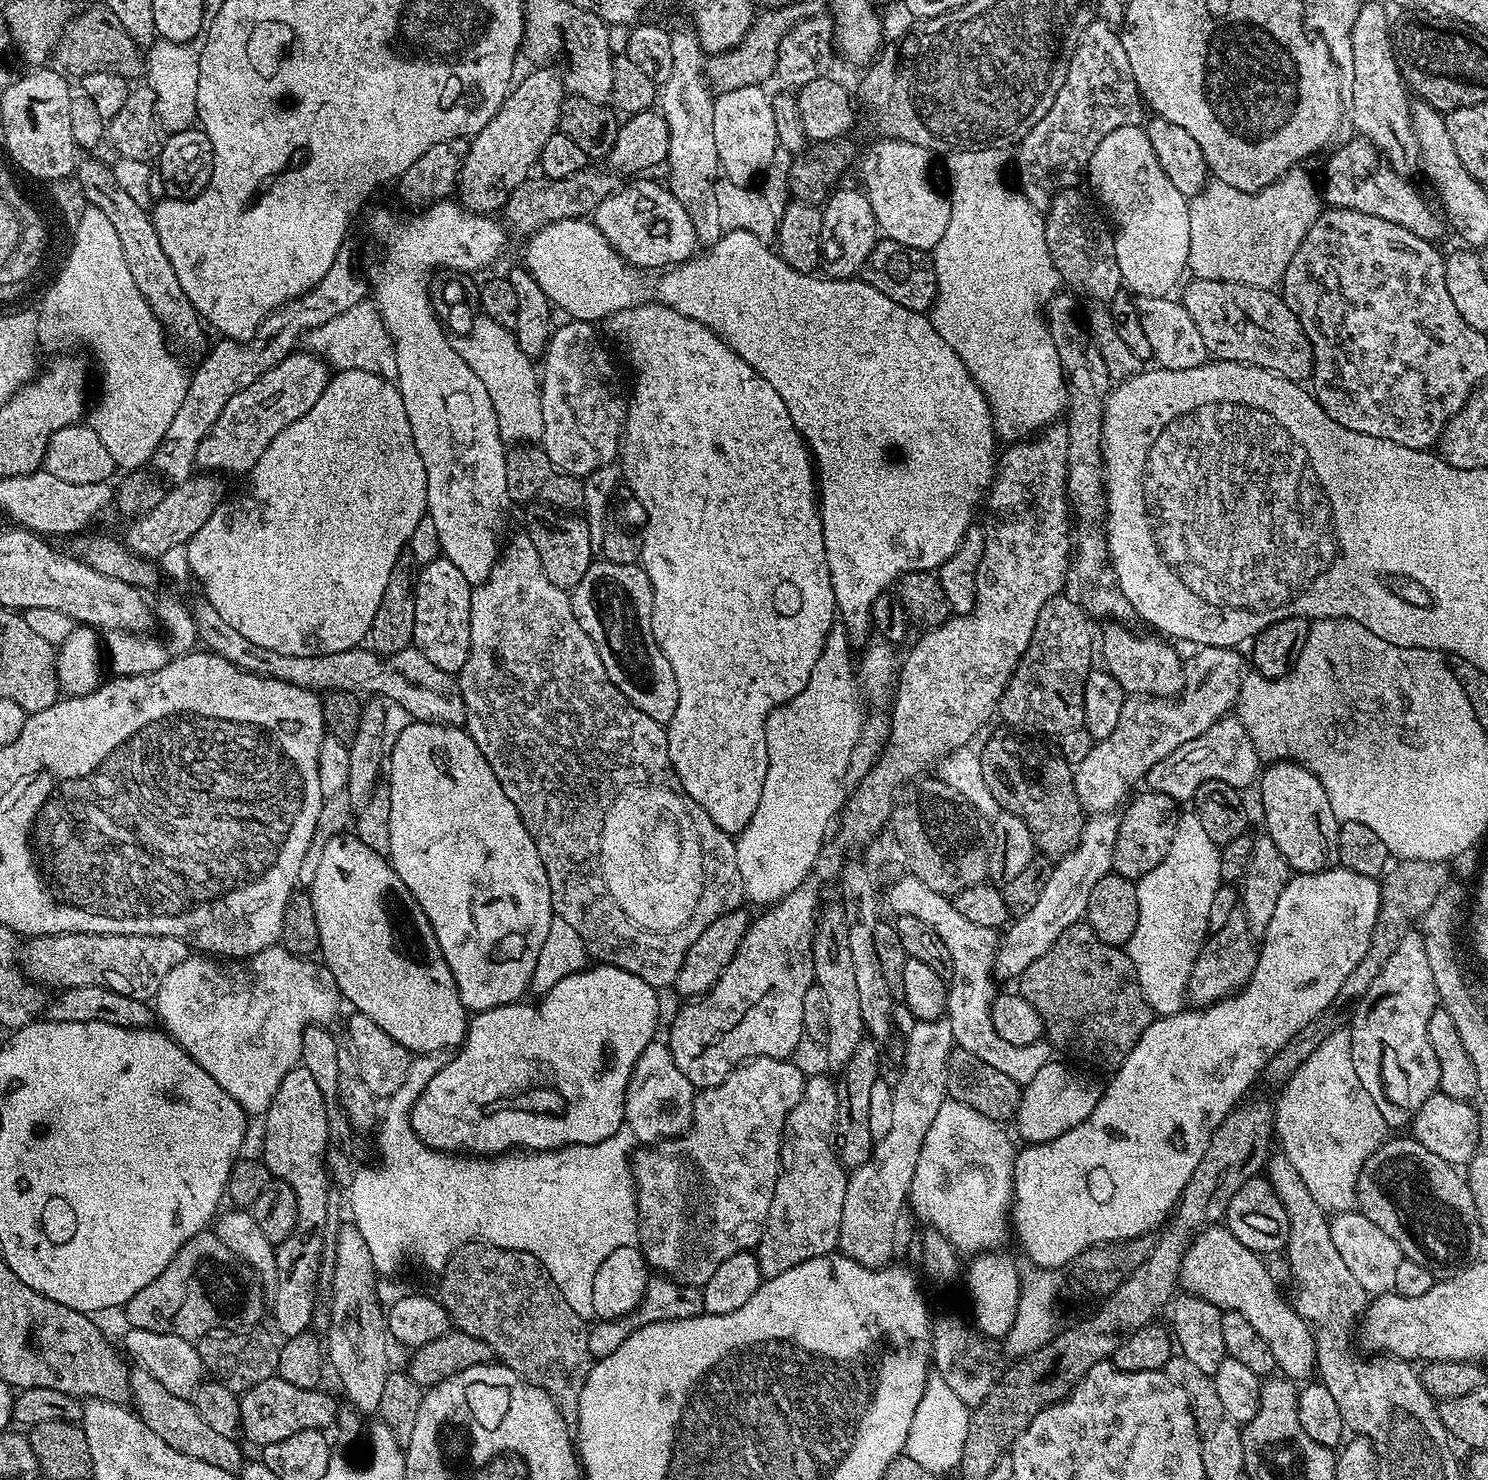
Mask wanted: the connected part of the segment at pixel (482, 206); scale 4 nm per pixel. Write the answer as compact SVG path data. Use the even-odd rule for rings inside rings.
M533 67L530 72L532 73L521 84L519 81L509 91L507 98L502 102L502 106L494 114L494 118L490 118L490 122L486 122L486 126L482 126L480 133L471 137L458 181L459 203L469 213L499 213L505 202L510 198L512 191L524 180L529 179L530 173L537 167L540 148L546 146L546 138L554 135L560 127L560 104L566 95L563 79L557 73L556 77L552 73L554 71L551 67Z

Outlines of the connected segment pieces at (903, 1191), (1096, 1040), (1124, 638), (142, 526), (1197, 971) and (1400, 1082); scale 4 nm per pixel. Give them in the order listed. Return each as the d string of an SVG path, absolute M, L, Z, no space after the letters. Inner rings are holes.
M944 1018L918 1020L911 1026L913 1028L908 1032L908 1053L904 1056L904 1077L898 1082L895 1081L892 1090L894 1123L890 1125L890 1134L886 1134L886 1138L875 1141L872 1157L865 1164L851 1169L846 1186L846 1198L842 1202L839 1251L854 1262L873 1270L883 1268L891 1261L888 1259L896 1248L896 1223L900 1220L900 1211L906 1208L908 1189L912 1187L922 1142L926 1142L926 1130L930 1130L930 1122L934 1122L942 1102L948 1095L946 1066L947 1058L954 1047L952 1027Z
M1087 922L1071 924L1042 954L1042 958L1034 958L1030 966L1018 978L1018 992L1030 1002L1044 1023L1047 1043L1057 1053L1065 1052L1084 1064L1093 1064L1096 1068L1119 1069L1124 1060L1134 1050L1145 1030L1152 1025L1154 1013L1140 983L1136 981L1134 962L1130 962L1127 951L1115 944L1102 942L1098 934Z
M1122 626L1108 627L1102 638L1102 656L1105 669L1122 686L1125 695L1155 696L1167 699L1177 695L1176 667L1181 667L1182 656L1171 648L1173 645L1163 639L1140 638Z
M193 474L187 480L173 483L158 506L129 523L132 525L126 535L128 547L139 556L162 558L166 550L187 545L188 540L206 526L206 518L210 518L210 514L214 514L216 507L226 499L224 484L219 478L216 474Z
M1241 914L1232 915L1226 926L1215 929L1200 948L1198 958L1190 970L1187 999L1191 1003L1193 1000L1197 1009L1204 1010L1235 996L1251 983L1257 955L1258 944L1247 928L1246 918Z
M1410 931L1400 939L1398 950L1390 954L1390 962L1382 966L1382 974L1374 978L1370 990L1358 1002L1350 1025L1354 1074L1358 1074L1362 1090L1374 1098L1378 1114L1386 1121L1393 1119L1391 1108L1400 1104L1404 1111L1401 1122L1404 1126L1411 1125L1413 1114L1422 1102L1439 1089L1438 1058L1434 1058L1426 1034L1426 1022L1430 1022L1430 1014L1434 1014L1437 1006L1434 973L1430 970L1424 938L1419 931Z

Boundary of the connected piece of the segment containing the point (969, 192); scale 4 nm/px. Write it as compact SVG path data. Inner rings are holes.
M977 148L975 150L965 150L953 152L947 157L948 176L952 179L952 192L950 199L952 202L952 213L950 222L946 226L946 234L942 234L942 242L934 249L934 263L936 265L936 300L930 309L930 319L932 325L946 338L946 342L962 358L966 370L974 378L974 382L979 384L980 392L988 399L988 408L992 411L992 423L996 429L996 435L1001 441L1015 442L1031 437L1040 431L1041 428L1053 423L1056 416L1065 411L1068 403L1068 381L1064 378L1064 367L1058 358L1058 350L1054 350L1054 342L1048 333L1048 322L1042 313L1047 309L1052 297L1057 295L1058 286L1062 281L1058 270L1052 265L1050 250L1046 244L1046 234L1044 233L1044 216L1037 205L1032 204L1023 193L1015 187L1007 188L1004 185L1004 176L1000 171L1004 168L1005 153L1000 150L990 148Z

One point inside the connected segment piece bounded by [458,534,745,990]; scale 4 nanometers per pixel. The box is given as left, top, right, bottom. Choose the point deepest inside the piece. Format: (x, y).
(635, 865)

